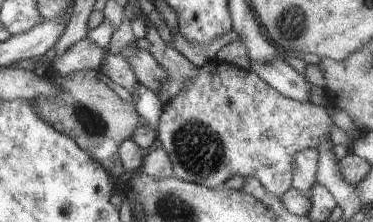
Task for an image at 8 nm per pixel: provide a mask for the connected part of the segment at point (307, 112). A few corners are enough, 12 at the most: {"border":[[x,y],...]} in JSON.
{"border":[[209,61],[163,103],[175,177],[293,188],[331,103]]}

